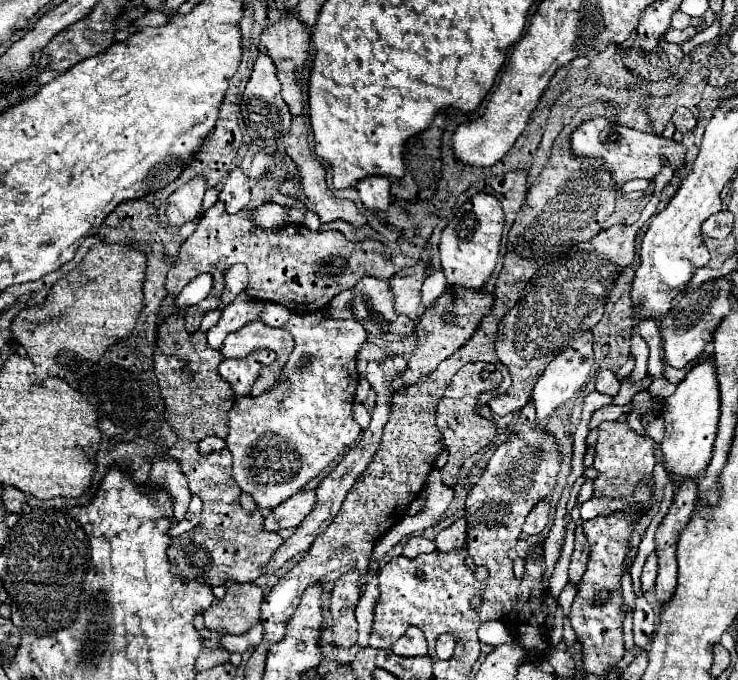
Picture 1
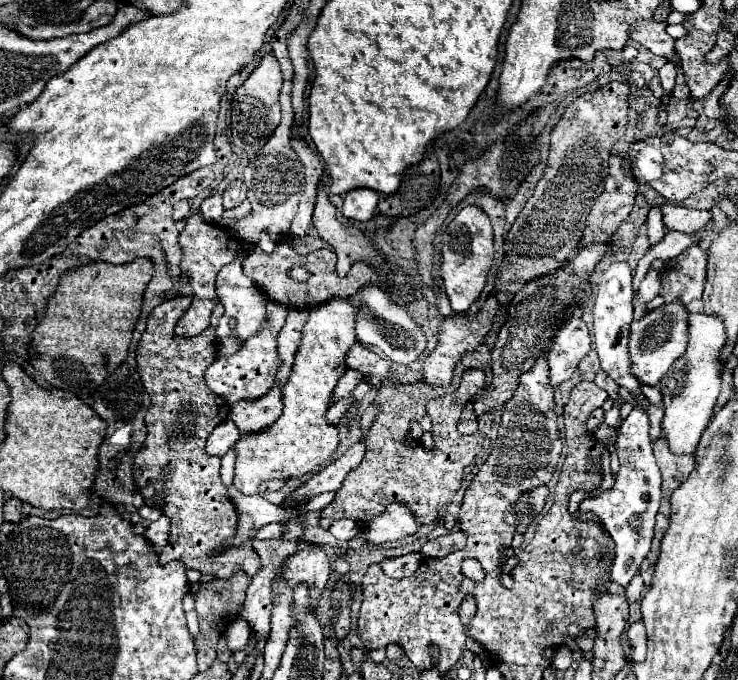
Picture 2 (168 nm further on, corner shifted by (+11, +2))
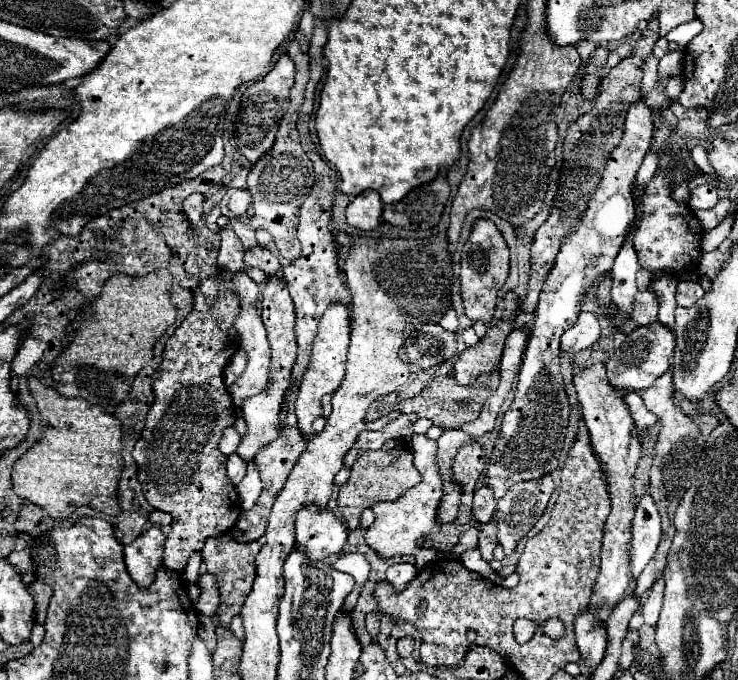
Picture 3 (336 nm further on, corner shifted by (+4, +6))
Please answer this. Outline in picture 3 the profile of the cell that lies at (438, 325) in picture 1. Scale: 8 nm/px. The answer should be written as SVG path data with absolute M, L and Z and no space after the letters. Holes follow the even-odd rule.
M507 293L503 301L505 301L503 317L487 329L485 337L479 341L477 347L469 347L469 349L465 349L465 353L461 353L457 357L451 377L459 385L471 385L477 381L479 375L499 369L505 339L507 339L509 331L515 329L515 319L519 317L517 309L521 307L519 299L515 299L513 293Z

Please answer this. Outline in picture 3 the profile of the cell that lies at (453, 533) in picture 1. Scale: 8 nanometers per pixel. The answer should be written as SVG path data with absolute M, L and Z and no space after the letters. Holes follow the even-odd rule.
M473 525L471 529L467 529L467 531L463 531L461 533L461 537L459 537L459 545L455 547L455 555L461 555L461 553L465 553L467 549L475 549L477 547L477 537L479 537L479 527L477 525Z

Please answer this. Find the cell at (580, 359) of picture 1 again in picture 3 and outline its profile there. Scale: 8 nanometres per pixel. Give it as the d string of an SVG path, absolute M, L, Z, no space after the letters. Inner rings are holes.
M579 313L579 319L573 327L569 327L561 337L561 349L575 357L577 351L591 347L599 339L599 321L593 313Z

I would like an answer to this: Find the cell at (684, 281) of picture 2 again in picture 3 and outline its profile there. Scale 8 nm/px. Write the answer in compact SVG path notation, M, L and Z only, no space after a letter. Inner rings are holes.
M681 281L677 285L677 305L691 307L699 297L703 297L705 291L697 281Z

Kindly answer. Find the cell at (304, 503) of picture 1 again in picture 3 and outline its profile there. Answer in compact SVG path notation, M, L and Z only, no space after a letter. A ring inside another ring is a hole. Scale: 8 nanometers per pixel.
M363 431L357 439L357 443L353 445L353 449L345 455L345 465L351 467L355 461L357 461L357 455L361 451L367 451L367 449L379 449L383 443L387 441L387 437L381 433L381 431Z

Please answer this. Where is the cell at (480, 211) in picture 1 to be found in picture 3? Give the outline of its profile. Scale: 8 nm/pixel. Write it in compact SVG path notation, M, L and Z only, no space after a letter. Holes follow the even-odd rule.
M479 219L473 225L473 231L469 235L469 241L463 247L461 253L461 295L463 295L463 307L465 315L475 323L483 321L489 323L495 313L497 303L497 291L503 287L505 279L509 275L509 249L505 245L503 235L499 229L487 221Z

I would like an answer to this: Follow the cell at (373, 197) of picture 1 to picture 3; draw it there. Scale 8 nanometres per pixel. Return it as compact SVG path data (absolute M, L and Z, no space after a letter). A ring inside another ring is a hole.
M363 191L347 207L347 223L361 229L373 231L381 223L383 203L375 191Z

